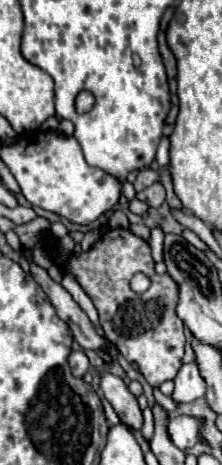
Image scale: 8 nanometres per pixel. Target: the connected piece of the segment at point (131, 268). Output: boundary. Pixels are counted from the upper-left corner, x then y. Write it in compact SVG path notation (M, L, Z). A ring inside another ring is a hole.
M126 228L108 230L96 240L88 252L66 254L58 248L52 232L44 234L44 248L50 260L62 260L60 270L78 280L82 290L90 296L98 310L100 326L106 338L120 350L120 354L138 366L144 380L158 388L166 380L174 380L182 366L184 356L184 324L176 316L178 288L168 274L156 274L150 246L140 236ZM142 272L152 280L152 286L144 294L130 290L130 278Z

